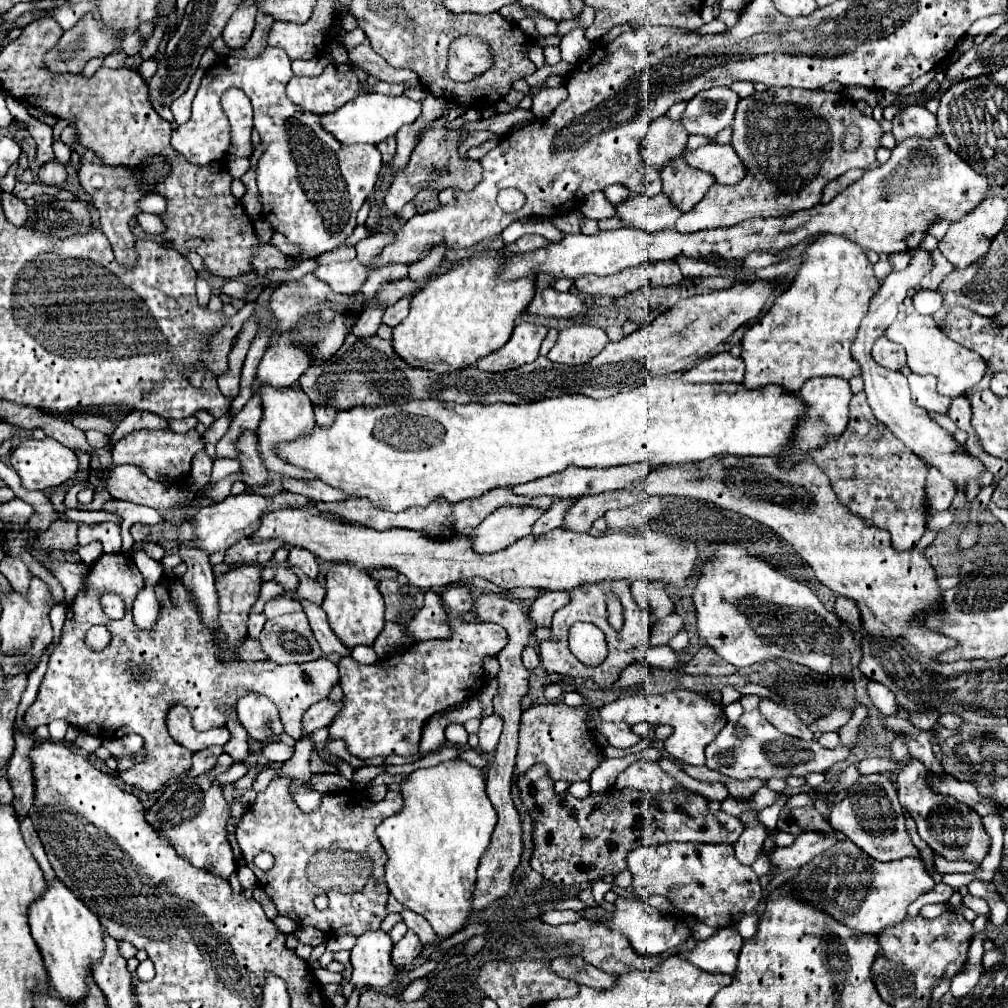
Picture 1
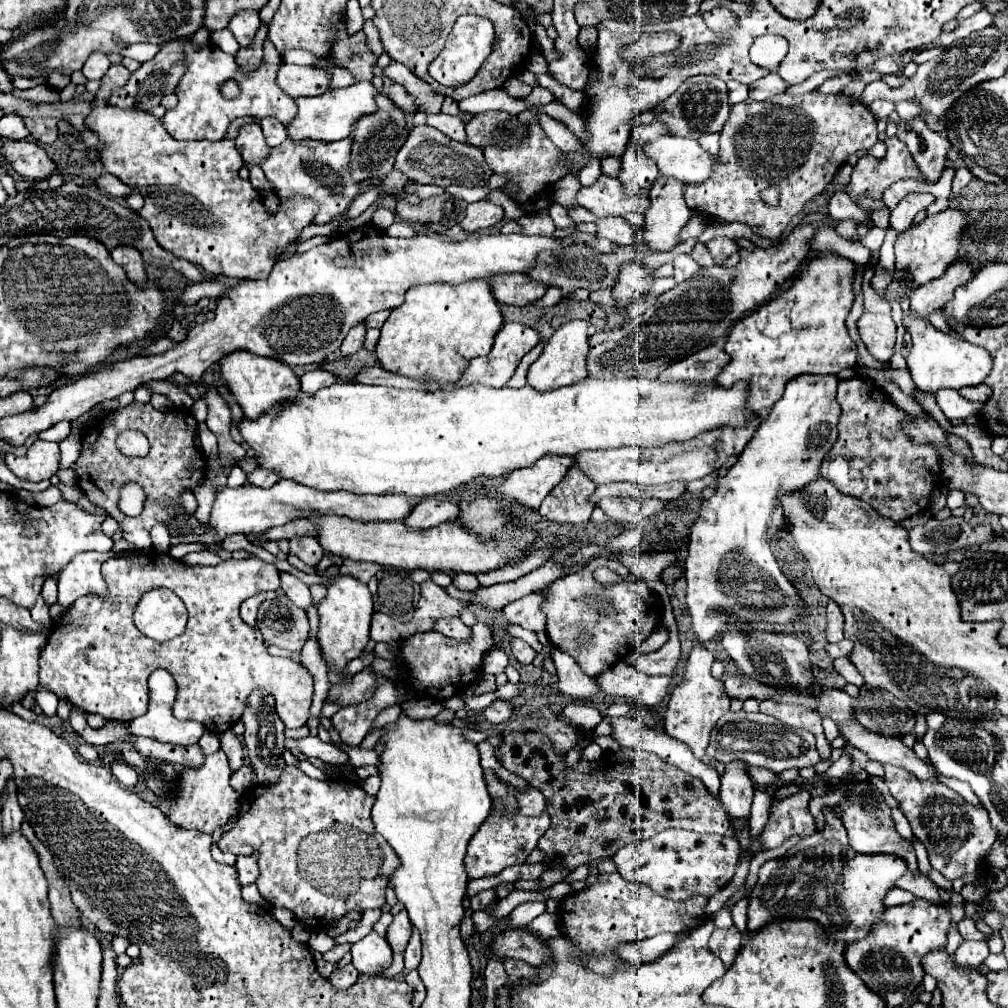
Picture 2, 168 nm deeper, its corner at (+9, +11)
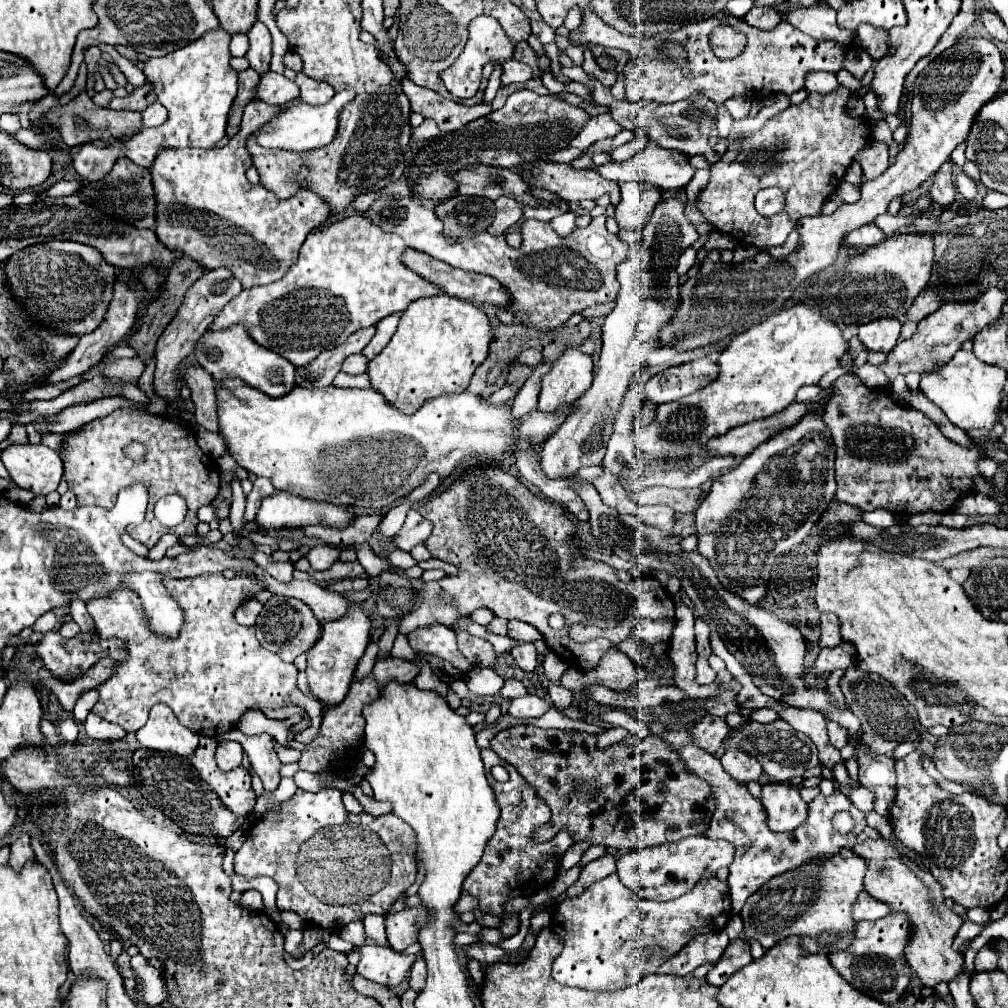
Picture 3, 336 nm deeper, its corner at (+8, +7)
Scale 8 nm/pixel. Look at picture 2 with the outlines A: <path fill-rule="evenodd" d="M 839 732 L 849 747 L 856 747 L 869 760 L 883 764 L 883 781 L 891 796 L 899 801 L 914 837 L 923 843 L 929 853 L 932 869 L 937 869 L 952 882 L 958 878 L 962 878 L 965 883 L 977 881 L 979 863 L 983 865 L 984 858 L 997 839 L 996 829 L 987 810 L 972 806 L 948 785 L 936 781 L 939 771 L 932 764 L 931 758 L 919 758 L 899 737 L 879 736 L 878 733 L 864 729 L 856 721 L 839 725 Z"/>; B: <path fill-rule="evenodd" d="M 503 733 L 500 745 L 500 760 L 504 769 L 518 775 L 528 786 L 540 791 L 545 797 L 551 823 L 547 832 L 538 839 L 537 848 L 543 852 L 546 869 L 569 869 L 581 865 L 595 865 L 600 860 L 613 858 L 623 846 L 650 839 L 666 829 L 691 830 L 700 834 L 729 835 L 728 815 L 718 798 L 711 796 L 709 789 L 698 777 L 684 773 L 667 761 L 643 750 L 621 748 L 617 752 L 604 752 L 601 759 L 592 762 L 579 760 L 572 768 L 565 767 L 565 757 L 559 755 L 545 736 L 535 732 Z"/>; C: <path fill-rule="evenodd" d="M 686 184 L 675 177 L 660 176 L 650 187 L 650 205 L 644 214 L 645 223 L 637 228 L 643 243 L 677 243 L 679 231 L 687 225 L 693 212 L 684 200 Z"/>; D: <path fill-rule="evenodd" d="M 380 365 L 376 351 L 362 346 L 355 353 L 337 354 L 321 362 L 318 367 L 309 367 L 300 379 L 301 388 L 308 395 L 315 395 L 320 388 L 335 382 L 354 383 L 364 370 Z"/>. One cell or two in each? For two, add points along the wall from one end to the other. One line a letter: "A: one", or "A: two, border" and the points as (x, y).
A: two, border (883, 764), (898, 765), (921, 780), (935, 780)
B: one
C: one
D: two, border (316, 367), (332, 372), (338, 381)

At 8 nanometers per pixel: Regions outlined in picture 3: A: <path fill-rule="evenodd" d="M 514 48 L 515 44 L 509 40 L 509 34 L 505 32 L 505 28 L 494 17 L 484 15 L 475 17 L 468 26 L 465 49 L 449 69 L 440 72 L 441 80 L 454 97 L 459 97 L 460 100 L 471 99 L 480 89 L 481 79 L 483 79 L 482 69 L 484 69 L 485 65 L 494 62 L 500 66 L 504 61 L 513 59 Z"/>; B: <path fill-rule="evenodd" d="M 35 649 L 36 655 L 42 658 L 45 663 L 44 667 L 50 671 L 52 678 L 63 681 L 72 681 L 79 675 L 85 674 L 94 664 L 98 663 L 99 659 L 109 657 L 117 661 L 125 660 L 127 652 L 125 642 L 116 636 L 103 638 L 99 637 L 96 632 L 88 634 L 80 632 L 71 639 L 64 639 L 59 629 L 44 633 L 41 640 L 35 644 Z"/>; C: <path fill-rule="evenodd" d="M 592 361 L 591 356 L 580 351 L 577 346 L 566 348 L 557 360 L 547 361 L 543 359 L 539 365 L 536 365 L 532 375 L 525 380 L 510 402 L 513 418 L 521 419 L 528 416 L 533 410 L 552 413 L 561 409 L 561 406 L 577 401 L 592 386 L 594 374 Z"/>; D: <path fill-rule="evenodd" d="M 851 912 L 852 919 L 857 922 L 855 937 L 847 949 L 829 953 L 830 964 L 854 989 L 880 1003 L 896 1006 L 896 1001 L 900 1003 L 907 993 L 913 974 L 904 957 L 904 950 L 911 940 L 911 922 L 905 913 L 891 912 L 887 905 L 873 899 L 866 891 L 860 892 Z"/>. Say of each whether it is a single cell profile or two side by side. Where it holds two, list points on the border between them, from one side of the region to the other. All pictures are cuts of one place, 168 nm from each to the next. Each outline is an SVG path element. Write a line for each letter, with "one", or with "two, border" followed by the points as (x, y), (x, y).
A: one
B: one
C: two, border (552, 361), (550, 368), (540, 379), (538, 409)
D: two, border (891, 912), (875, 920), (862, 919), (857, 922)

